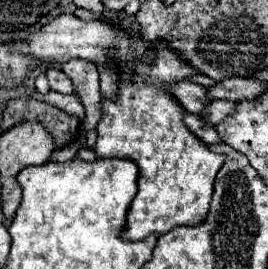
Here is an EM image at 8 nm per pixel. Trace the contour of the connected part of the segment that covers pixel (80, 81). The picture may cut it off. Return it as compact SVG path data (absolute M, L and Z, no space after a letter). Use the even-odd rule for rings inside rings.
M71 59L63 63L63 73L71 79L75 95L81 99L85 107L85 119L83 127L93 129L97 127L97 121L101 117L101 91L99 91L99 71L93 63Z

